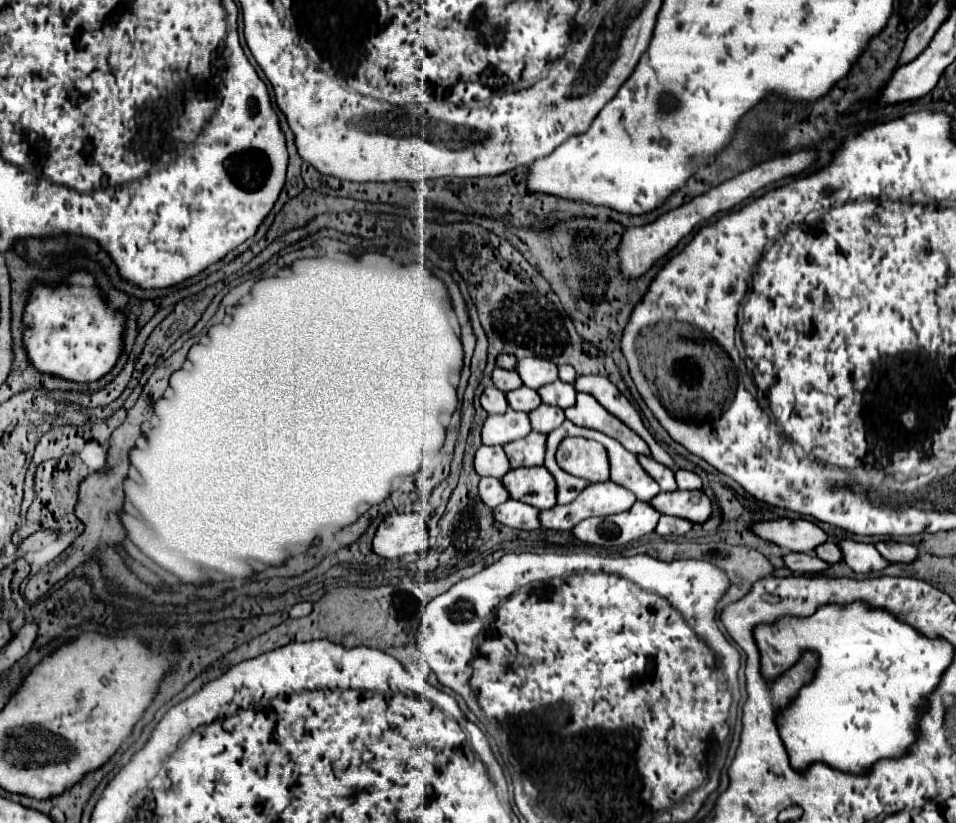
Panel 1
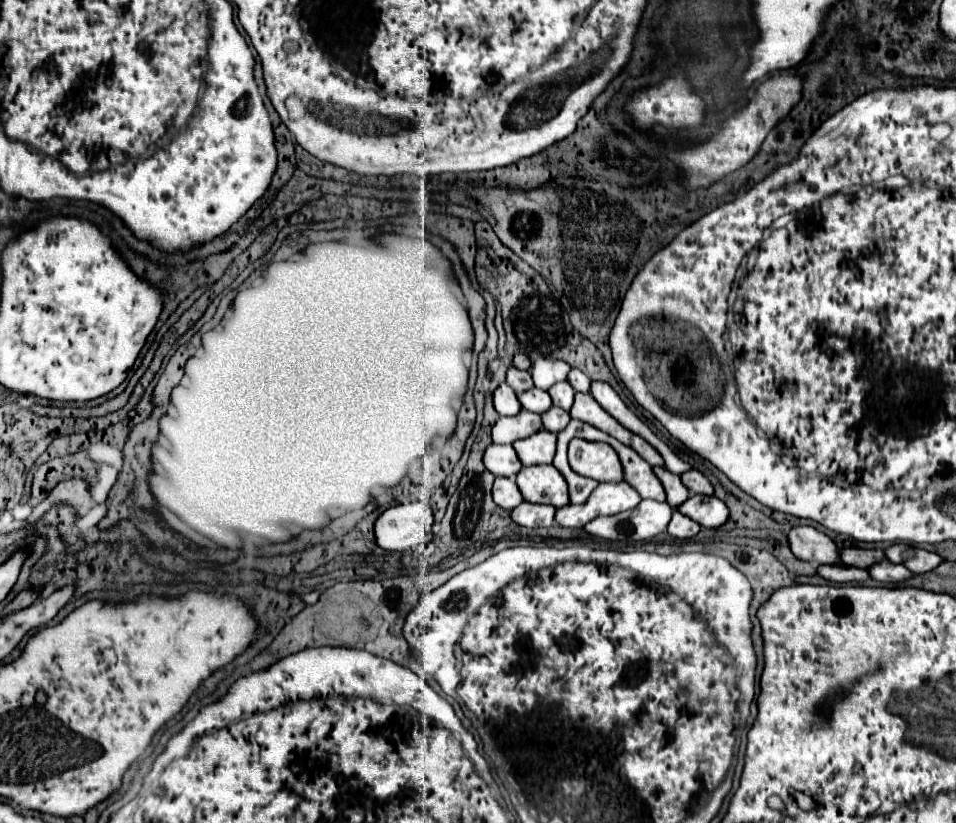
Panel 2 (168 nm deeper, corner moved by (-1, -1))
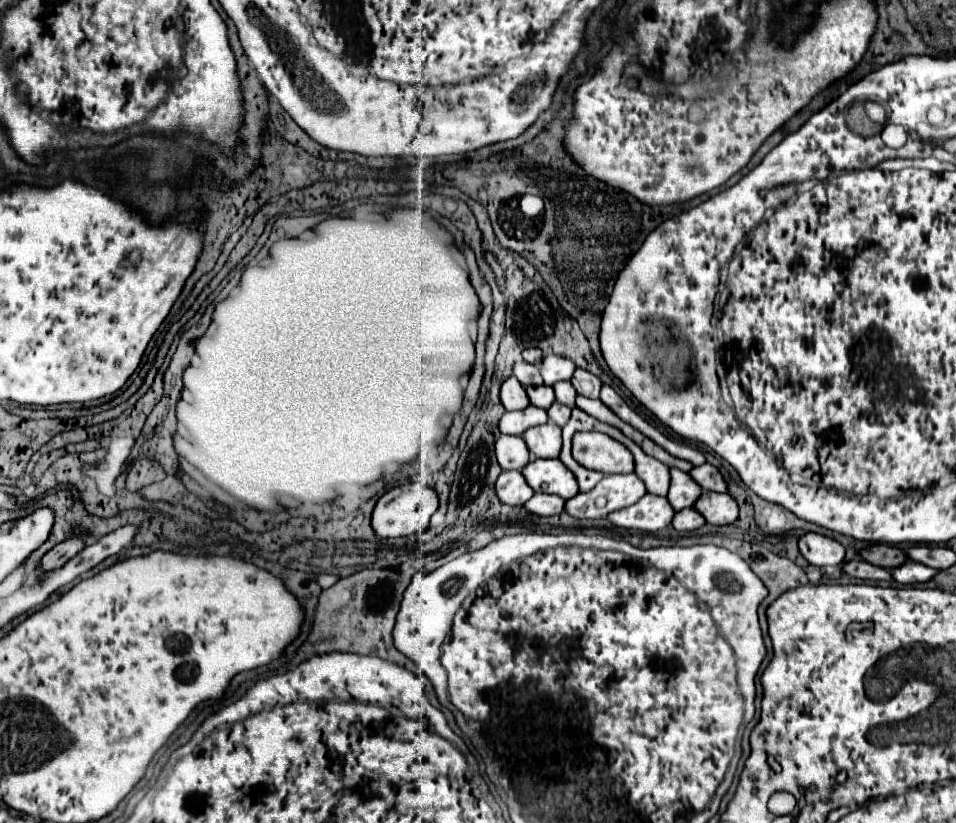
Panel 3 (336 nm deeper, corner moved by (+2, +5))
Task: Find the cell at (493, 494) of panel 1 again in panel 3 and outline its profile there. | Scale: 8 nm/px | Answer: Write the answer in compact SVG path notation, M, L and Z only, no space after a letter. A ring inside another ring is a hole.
M503 471L497 479L497 497L507 505L525 505L533 497L533 489L527 485L521 471Z

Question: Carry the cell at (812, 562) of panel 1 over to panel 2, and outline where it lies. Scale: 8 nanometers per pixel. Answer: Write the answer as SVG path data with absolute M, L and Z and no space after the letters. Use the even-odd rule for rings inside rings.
M834 563L834 565L820 565L816 571L820 577L834 581L834 583L860 583L866 581L870 575L866 569L856 569L856 567L846 567L842 563Z

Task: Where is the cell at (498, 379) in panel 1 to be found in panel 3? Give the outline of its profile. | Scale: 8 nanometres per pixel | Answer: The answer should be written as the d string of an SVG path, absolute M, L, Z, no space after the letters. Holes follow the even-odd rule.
M515 363L513 367L513 375L521 381L521 385L529 387L529 385L541 385L543 379L541 379L541 373L539 373L539 367L533 367L529 363Z

